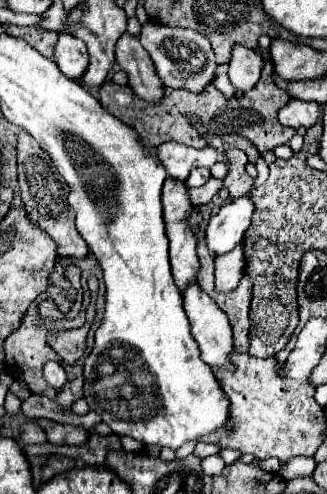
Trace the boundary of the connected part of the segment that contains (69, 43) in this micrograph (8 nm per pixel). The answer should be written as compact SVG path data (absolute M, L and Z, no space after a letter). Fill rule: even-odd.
M60 35L56 43L56 65L70 79L78 79L88 67L88 51L84 41L72 35Z

